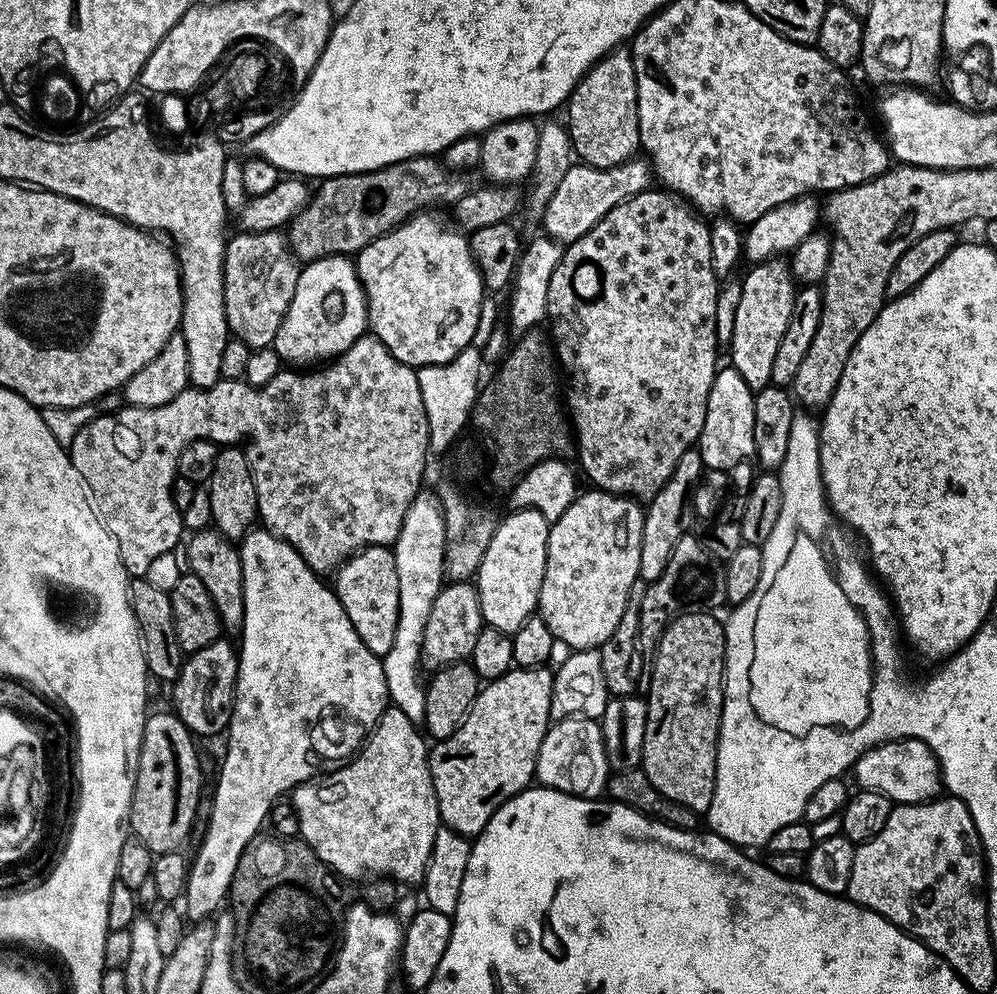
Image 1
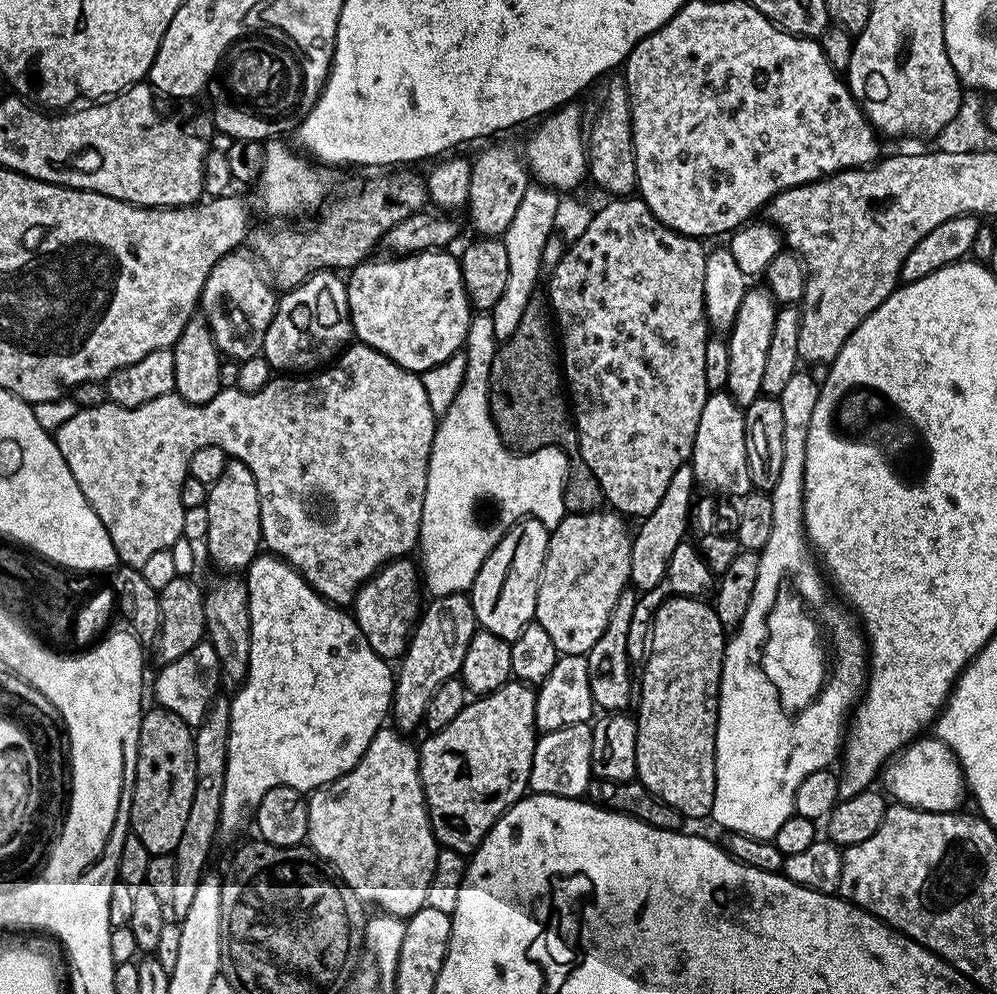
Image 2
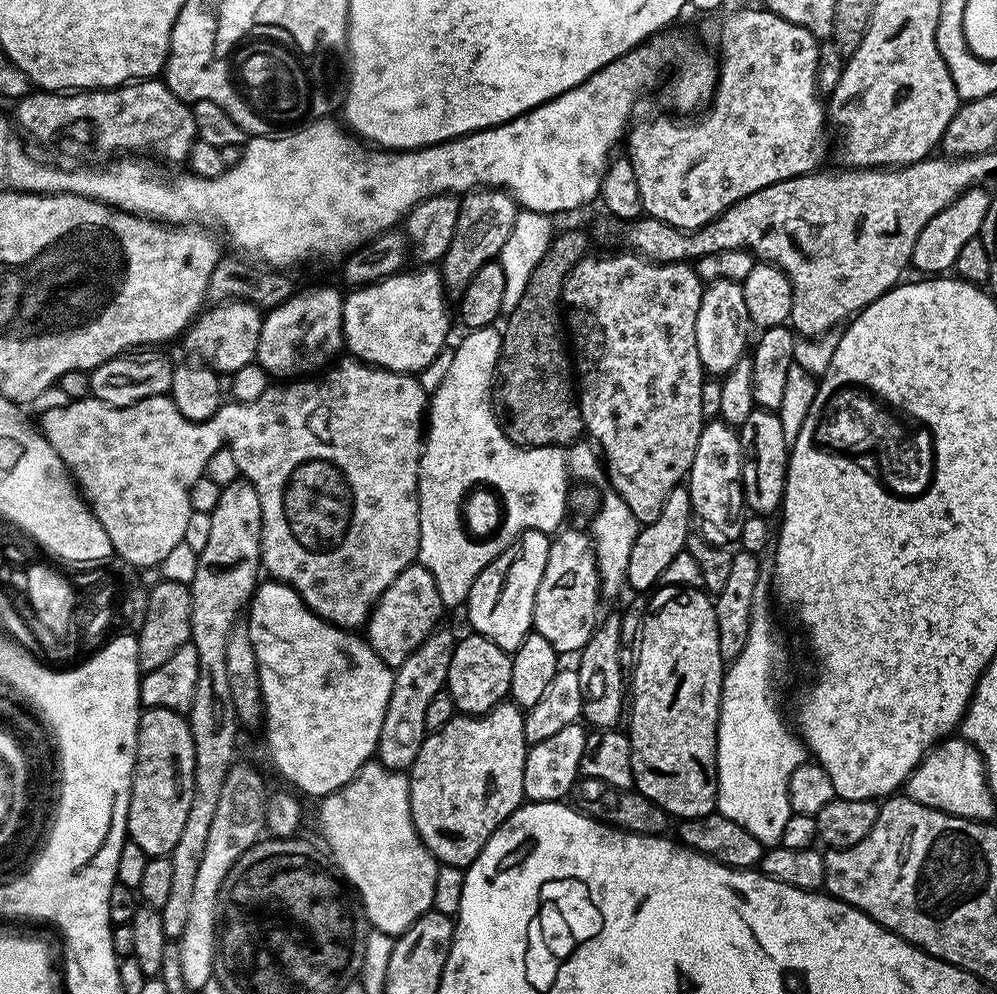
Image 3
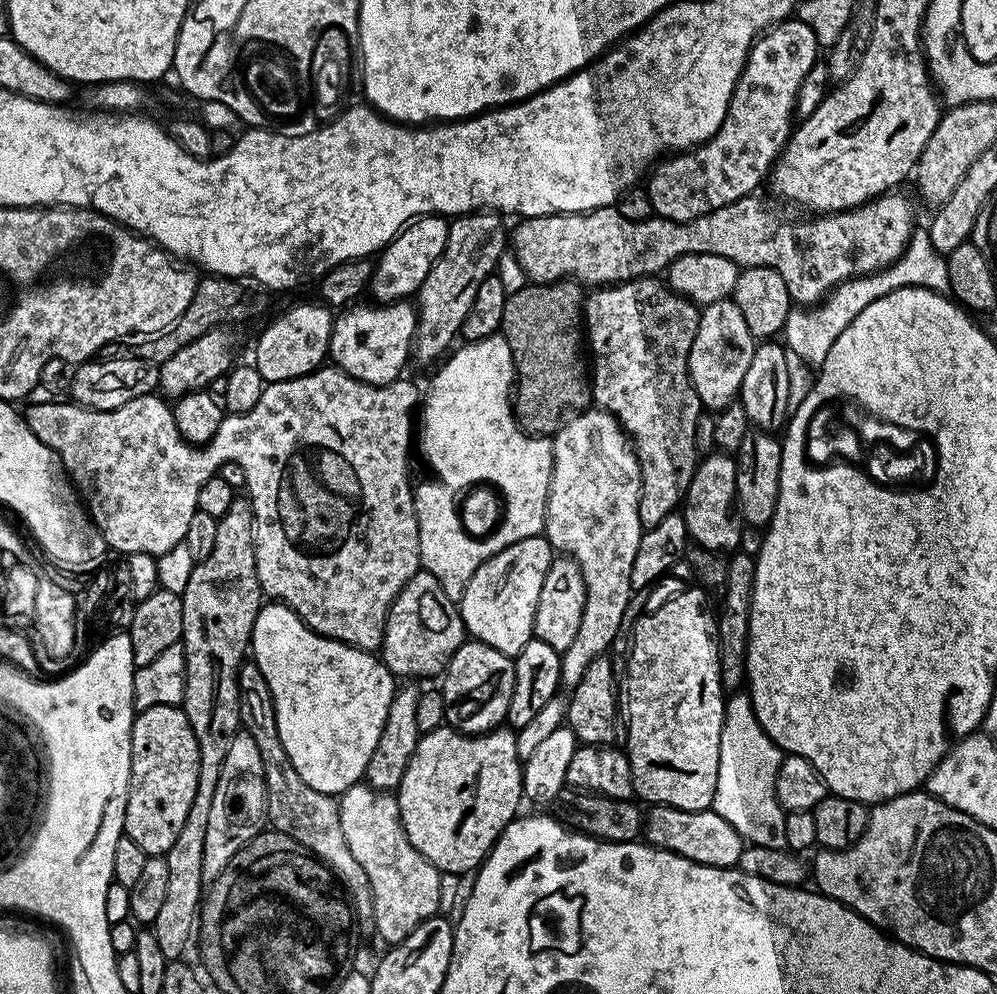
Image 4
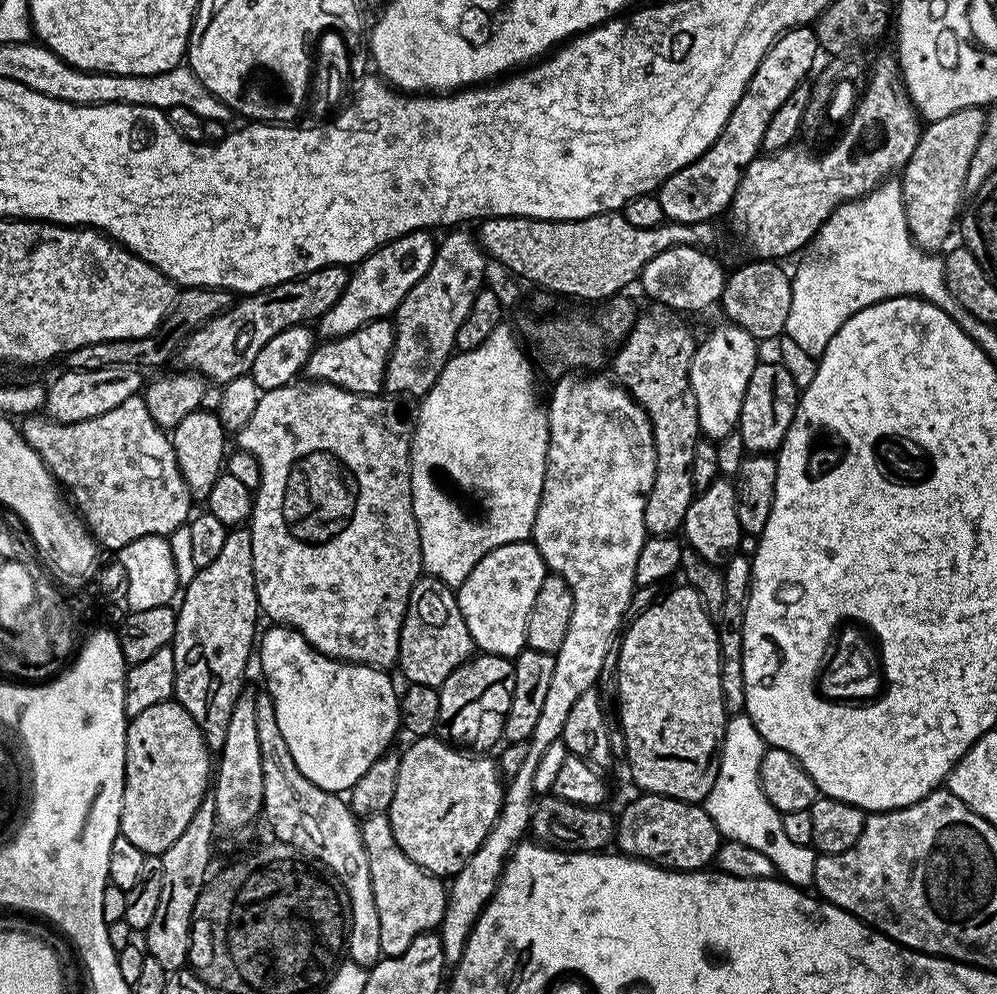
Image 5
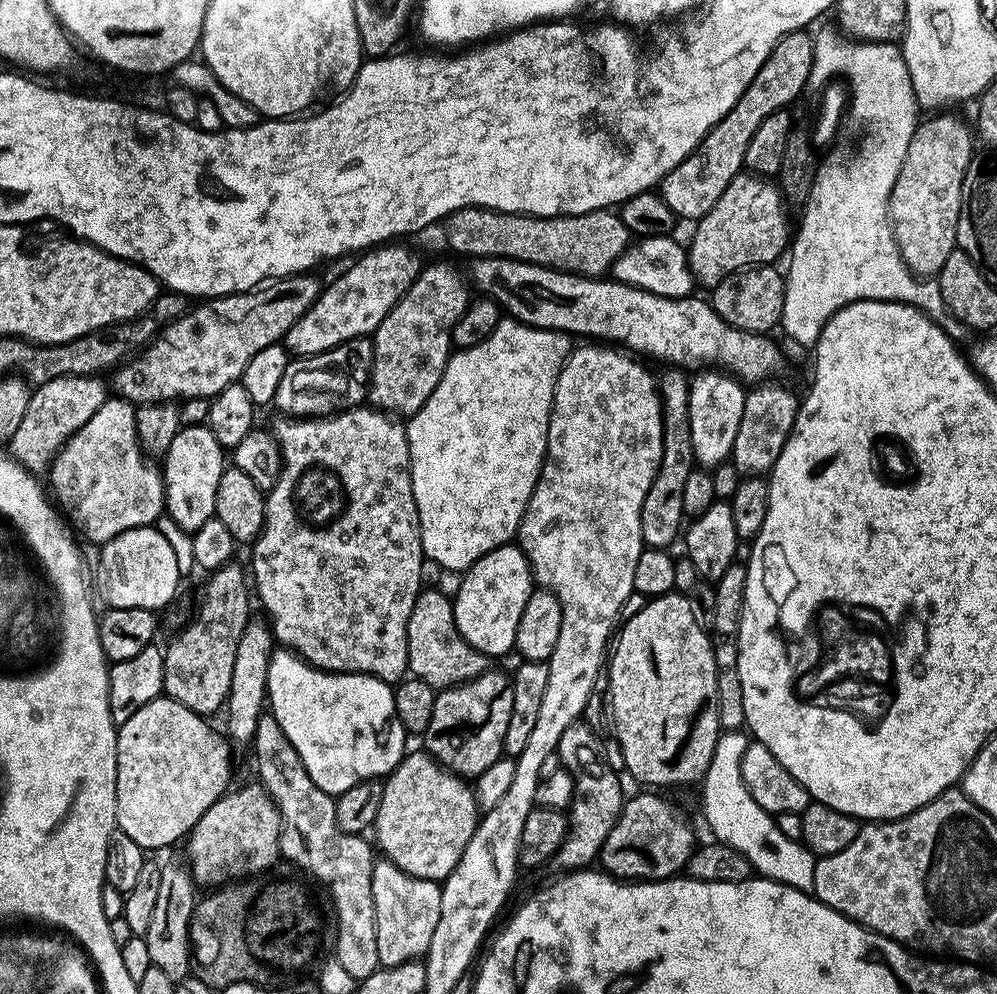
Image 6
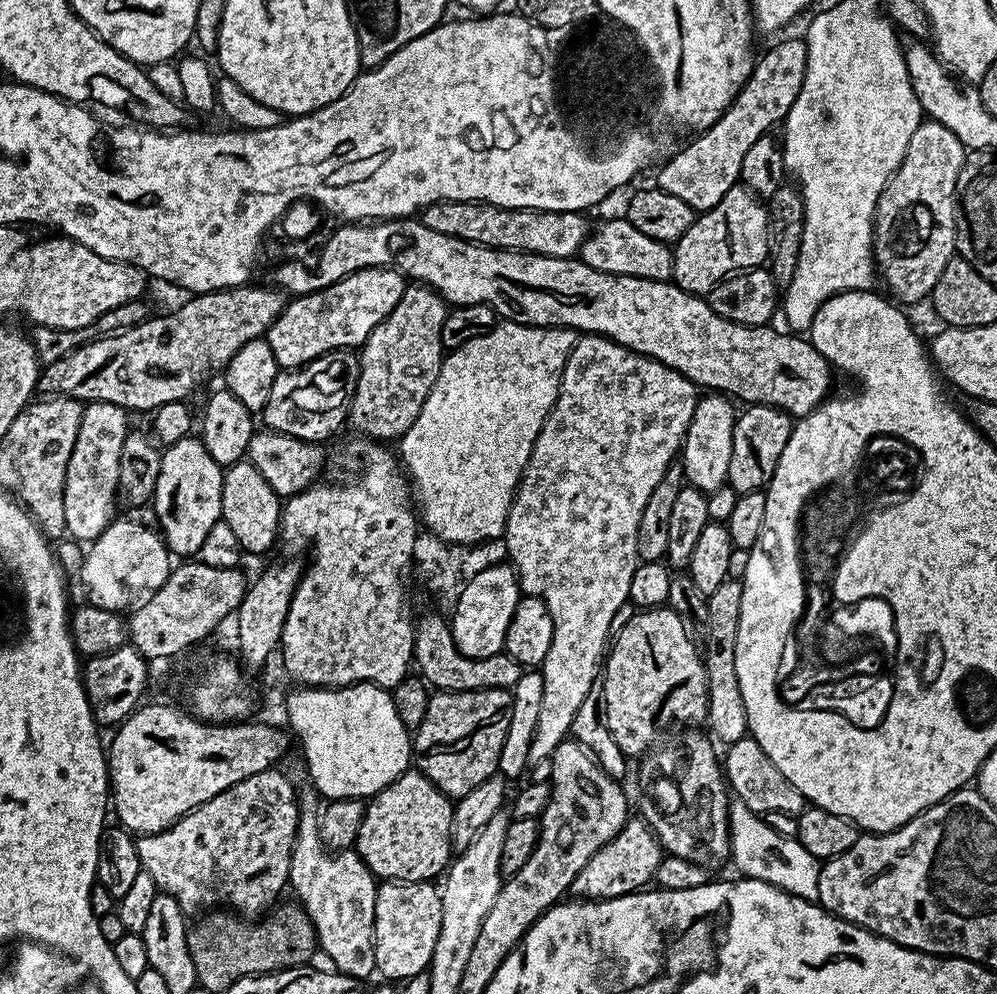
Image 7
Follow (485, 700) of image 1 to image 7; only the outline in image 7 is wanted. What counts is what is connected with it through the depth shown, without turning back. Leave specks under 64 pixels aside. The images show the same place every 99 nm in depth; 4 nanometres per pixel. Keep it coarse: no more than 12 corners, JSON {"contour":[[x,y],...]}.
{"contour":[[421,772],[367,801],[354,851],[381,881],[435,881],[453,801]]}

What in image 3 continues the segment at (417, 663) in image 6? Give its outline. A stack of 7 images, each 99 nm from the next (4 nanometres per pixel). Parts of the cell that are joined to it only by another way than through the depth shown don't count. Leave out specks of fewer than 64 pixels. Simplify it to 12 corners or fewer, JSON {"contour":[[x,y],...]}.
{"contour":[[419,562],[373,606],[368,645],[398,669],[445,612]]}

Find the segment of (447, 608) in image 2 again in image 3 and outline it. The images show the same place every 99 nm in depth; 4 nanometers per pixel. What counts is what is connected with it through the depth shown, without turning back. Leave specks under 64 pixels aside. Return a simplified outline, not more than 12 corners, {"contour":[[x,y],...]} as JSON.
{"contour":[[437,627],[395,669],[378,763],[407,773],[458,636]]}

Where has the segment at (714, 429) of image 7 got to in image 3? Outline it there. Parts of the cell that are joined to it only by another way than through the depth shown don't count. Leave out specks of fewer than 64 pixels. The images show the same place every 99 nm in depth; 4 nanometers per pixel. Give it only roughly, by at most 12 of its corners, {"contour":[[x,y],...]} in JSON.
{"contour":[[711,281],[695,319],[698,356],[723,376],[752,323],[741,283]]}

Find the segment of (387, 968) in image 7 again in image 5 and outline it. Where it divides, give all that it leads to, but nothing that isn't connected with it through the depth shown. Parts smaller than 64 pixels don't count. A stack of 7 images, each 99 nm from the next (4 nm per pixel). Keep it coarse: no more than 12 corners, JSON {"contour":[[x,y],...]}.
{"contour":[[387,815],[360,833],[382,953],[439,929],[446,884],[394,840]]}

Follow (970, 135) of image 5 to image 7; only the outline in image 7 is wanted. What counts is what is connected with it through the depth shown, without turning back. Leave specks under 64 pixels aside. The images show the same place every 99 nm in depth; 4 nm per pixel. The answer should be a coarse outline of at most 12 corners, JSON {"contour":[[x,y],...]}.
{"contour":[[925,119],[888,179],[872,255],[897,301],[956,250],[966,149]]}

